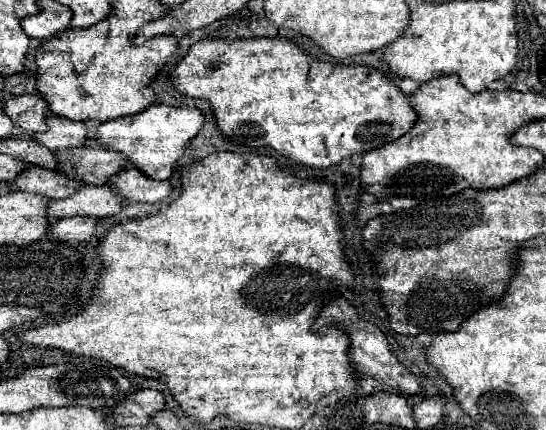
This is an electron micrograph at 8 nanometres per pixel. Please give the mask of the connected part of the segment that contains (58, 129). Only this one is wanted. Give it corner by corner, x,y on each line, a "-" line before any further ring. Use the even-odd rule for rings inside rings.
50,116
46,124
48,124
48,130
36,132
32,138
36,142
40,142
42,146
48,146
50,150
84,146
84,142
88,140
88,126
84,122
74,122
74,120
60,118
60,116

